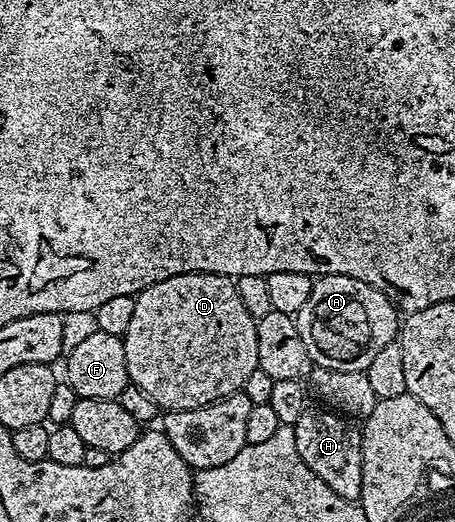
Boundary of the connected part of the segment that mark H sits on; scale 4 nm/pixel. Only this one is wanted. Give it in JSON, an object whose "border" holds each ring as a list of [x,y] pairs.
{"border":[[[305,408],[294,419],[294,440],[298,444],[298,456],[338,496],[347,502],[356,502],[362,488],[362,452],[360,451],[361,431],[351,426],[347,417],[328,408],[311,410]]]}

